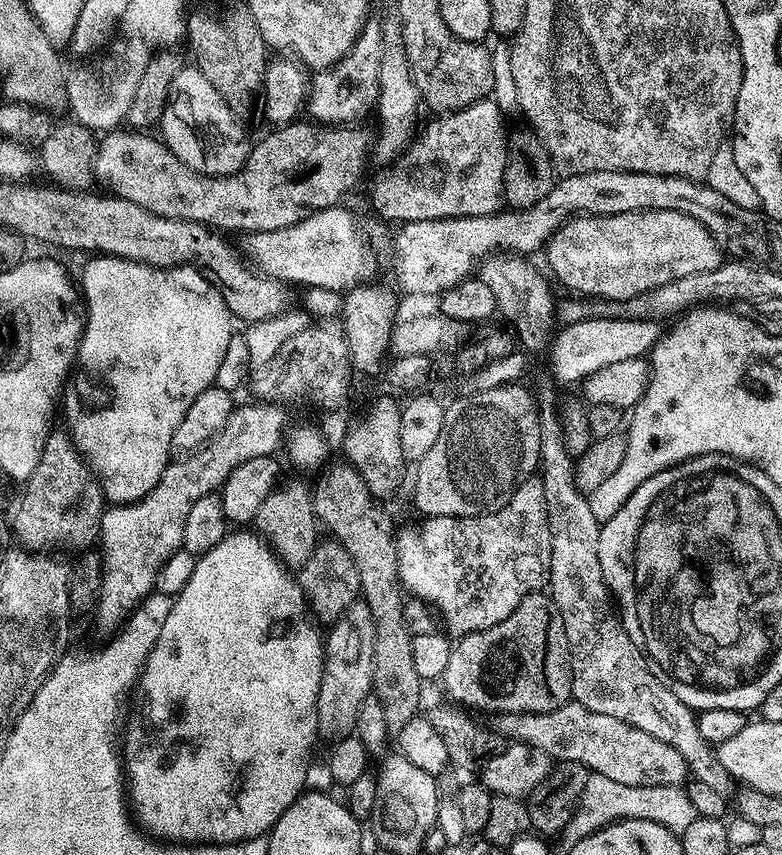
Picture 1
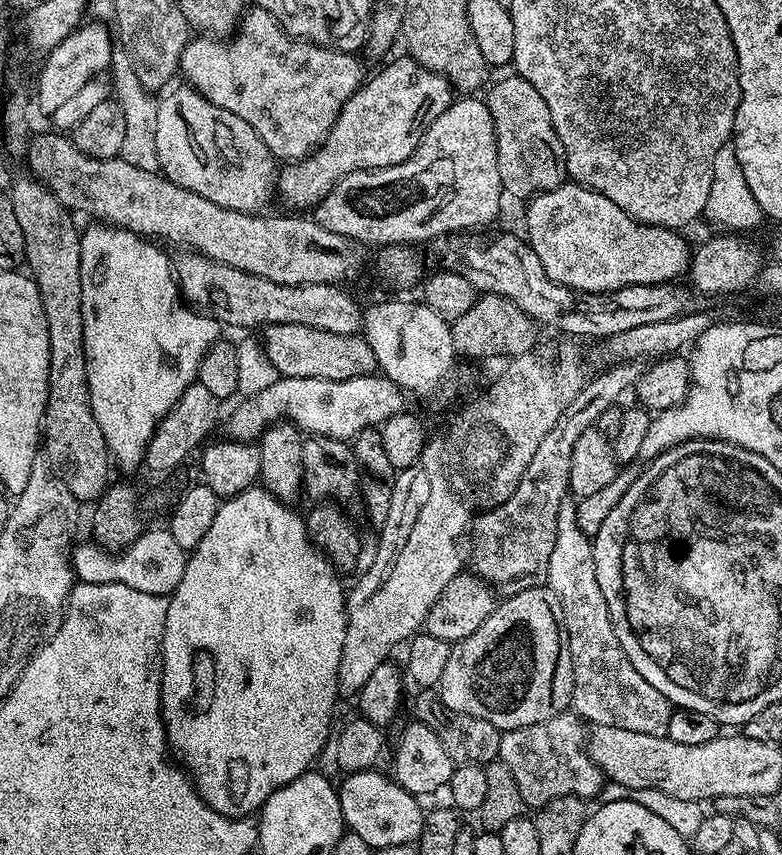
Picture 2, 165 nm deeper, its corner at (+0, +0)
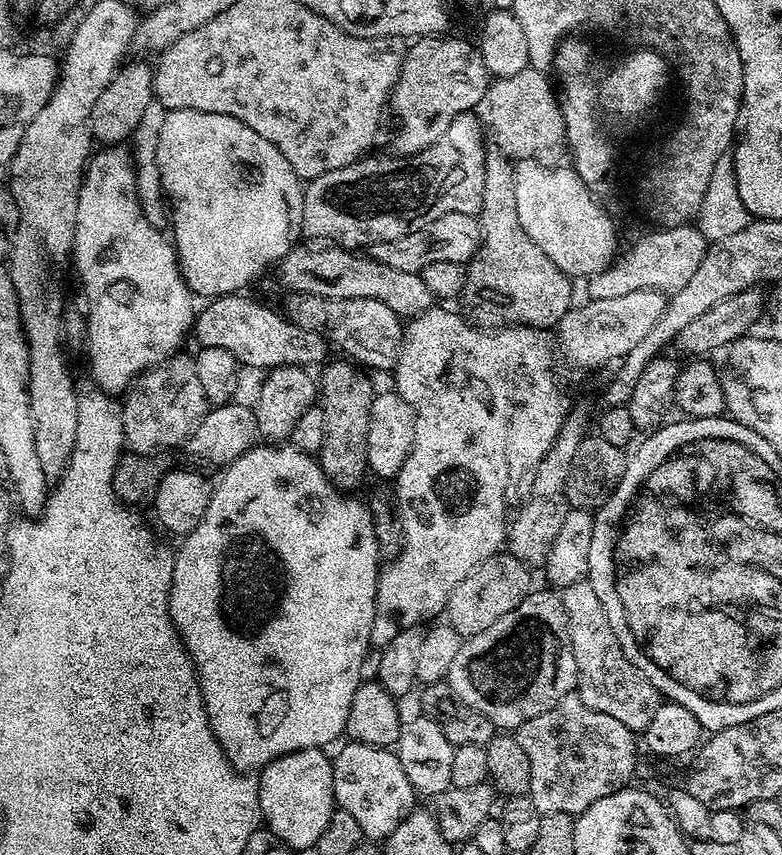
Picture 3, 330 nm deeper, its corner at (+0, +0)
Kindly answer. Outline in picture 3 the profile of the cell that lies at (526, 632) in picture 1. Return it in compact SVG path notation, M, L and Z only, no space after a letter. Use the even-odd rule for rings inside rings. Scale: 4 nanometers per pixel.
M532 590L520 605L492 626L467 637L450 666L446 683L452 695L478 710L478 714L486 714L497 729L518 729L530 718L554 710L562 698L577 691L578 670L570 646L564 601L552 592Z

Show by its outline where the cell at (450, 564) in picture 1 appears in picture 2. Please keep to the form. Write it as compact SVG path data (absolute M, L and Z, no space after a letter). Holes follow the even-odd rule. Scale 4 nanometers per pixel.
M643 359L625 360L611 365L605 372L600 372L596 377L585 379L582 390L562 410L562 415L558 417L558 422L554 422L553 428L542 438L538 451L534 458L530 458L530 466L526 466L526 474L518 482L518 490L506 498L496 508L489 508L481 511L480 516L471 521L470 528L474 533L476 531L476 549L470 552L470 568L475 575L479 576L489 586L491 586L501 597L507 598L518 594L522 590L530 590L547 585L548 571L550 570L550 553L554 550L556 541L556 531L558 530L558 506L566 498L568 491L568 479L570 478L570 454L574 454L574 442L578 442L578 437L586 434L586 430L593 427L602 414L612 404L617 403L624 391L635 387L638 378L644 373L646 367Z

